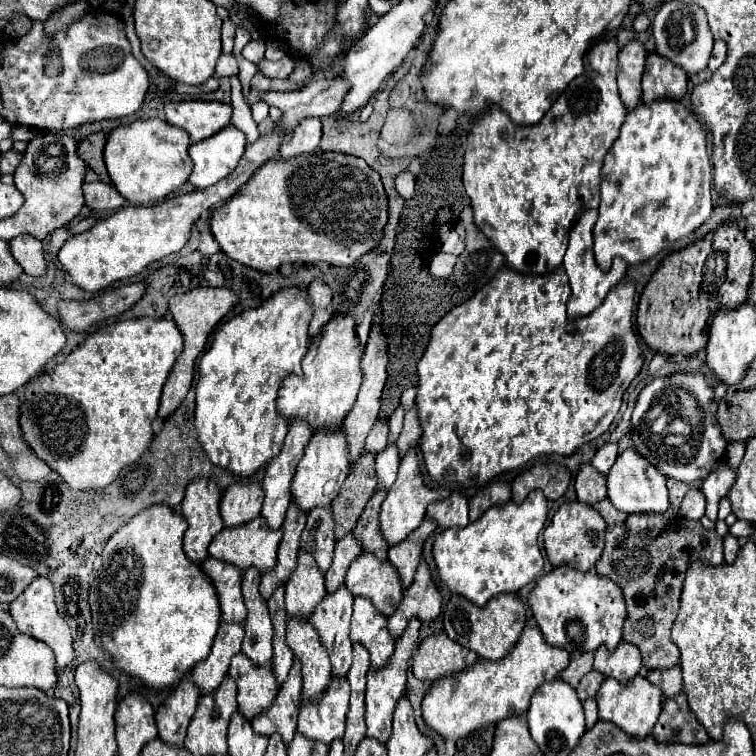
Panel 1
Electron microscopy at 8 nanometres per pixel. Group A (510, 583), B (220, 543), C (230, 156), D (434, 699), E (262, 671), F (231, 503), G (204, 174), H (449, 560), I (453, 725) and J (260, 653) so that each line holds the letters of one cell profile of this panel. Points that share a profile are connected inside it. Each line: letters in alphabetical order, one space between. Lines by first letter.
A H
B
C G
D I
E
F
J

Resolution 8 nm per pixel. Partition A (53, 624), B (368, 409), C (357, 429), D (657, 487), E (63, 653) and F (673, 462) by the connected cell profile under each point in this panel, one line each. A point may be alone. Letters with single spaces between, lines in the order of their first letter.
A E
B C
D
F

